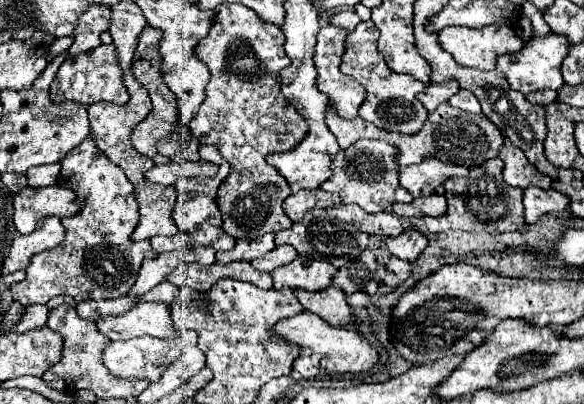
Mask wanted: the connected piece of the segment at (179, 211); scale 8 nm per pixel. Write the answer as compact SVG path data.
M199 146L203 160L219 164L219 172L213 178L181 178L177 182L179 198L173 208L173 220L181 232L193 232L199 224L207 222L221 226L221 212L217 208L217 188L229 174L229 164L213 146Z

